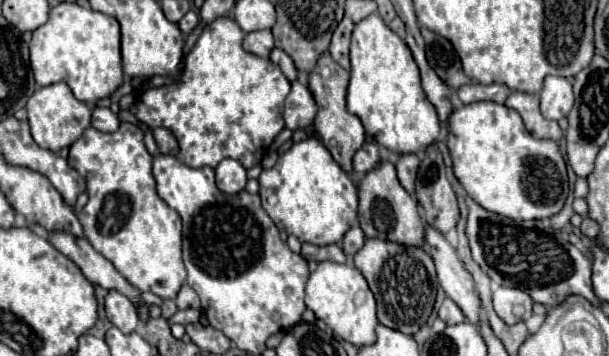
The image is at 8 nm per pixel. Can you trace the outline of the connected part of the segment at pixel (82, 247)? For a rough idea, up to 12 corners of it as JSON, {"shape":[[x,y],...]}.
{"shape":[[51,233],[51,243],[83,275],[107,291],[129,297],[141,321],[149,307],[109,259],[87,239]]}

